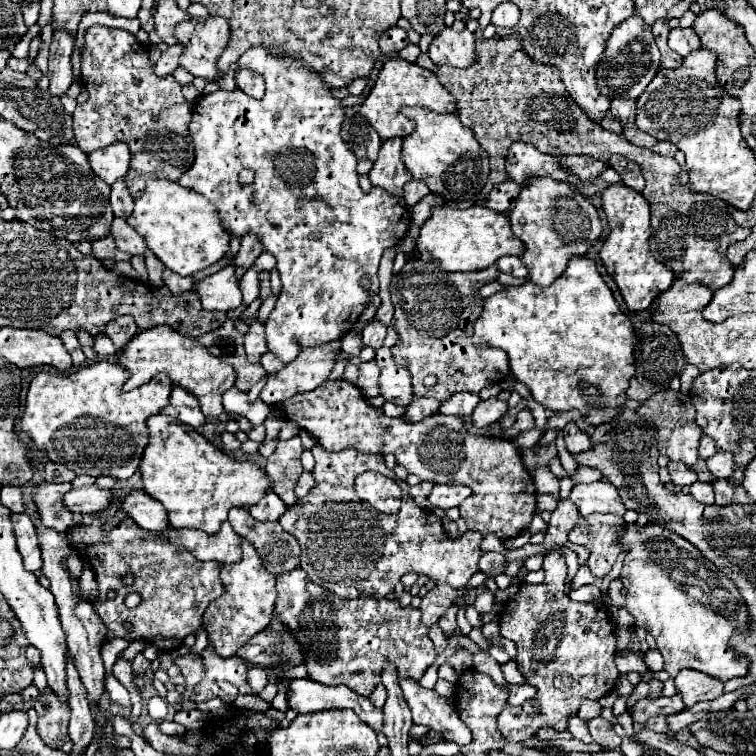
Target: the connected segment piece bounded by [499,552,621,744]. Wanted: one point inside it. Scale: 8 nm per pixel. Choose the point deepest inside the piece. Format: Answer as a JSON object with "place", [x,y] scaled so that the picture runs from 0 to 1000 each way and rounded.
{"place":[749,860]}

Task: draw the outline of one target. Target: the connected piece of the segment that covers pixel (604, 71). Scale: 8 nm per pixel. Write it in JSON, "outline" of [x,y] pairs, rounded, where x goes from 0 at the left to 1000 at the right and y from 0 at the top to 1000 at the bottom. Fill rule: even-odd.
{"outline":[[[845,19],[824,26],[803,53],[803,66],[798,69],[798,79],[790,87],[790,114],[792,122],[803,130],[845,130],[856,111],[872,95],[872,63],[866,58],[866,48],[861,37],[851,32]]]}

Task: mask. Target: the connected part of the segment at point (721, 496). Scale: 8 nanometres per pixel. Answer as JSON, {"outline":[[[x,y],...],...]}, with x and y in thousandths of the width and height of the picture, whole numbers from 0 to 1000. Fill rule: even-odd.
{"outline":[[[946,635],[943,646],[946,646],[946,667],[948,669],[970,667],[970,651],[972,648],[970,648],[970,643],[962,635]]]}

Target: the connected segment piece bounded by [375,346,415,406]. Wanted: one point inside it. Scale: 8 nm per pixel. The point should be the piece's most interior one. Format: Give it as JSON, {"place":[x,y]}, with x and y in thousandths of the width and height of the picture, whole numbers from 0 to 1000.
{"place":[522,504]}

